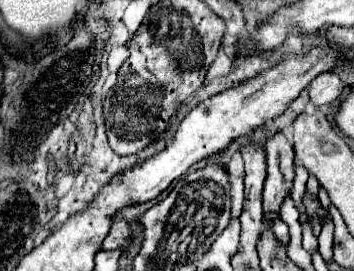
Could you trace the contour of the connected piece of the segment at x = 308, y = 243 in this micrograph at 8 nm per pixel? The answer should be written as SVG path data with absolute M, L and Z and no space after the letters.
M301 215L301 223L303 223L303 249L313 255L313 253L319 251L319 247L317 247L317 237L315 237L313 231L307 227L307 219L303 219L303 215Z

